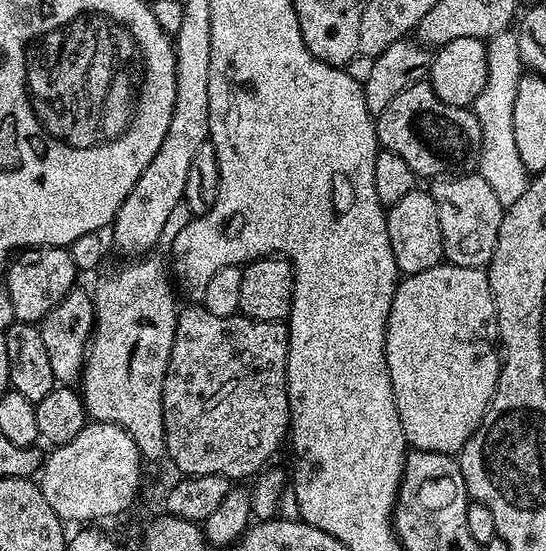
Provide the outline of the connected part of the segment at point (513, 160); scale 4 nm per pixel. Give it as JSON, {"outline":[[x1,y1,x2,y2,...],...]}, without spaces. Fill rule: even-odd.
{"outline":[[514,31,501,32,487,42,488,79,473,103,473,111,482,126,482,142,479,148,478,175,481,175,496,194,497,200,506,208,519,204,526,195,529,173,521,162,513,134,513,105,517,86,525,67,520,58,518,38]]}

